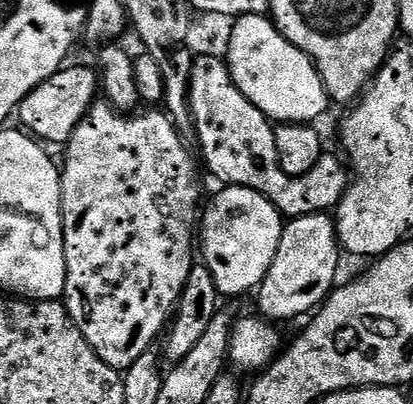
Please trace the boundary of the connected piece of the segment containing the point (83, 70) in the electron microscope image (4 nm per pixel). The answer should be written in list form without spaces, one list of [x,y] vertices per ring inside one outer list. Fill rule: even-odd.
[[[65,65],[50,80],[38,84],[22,99],[18,107],[19,125],[41,143],[67,144],[74,128],[86,116],[92,103],[98,98],[98,74],[88,66]]]

